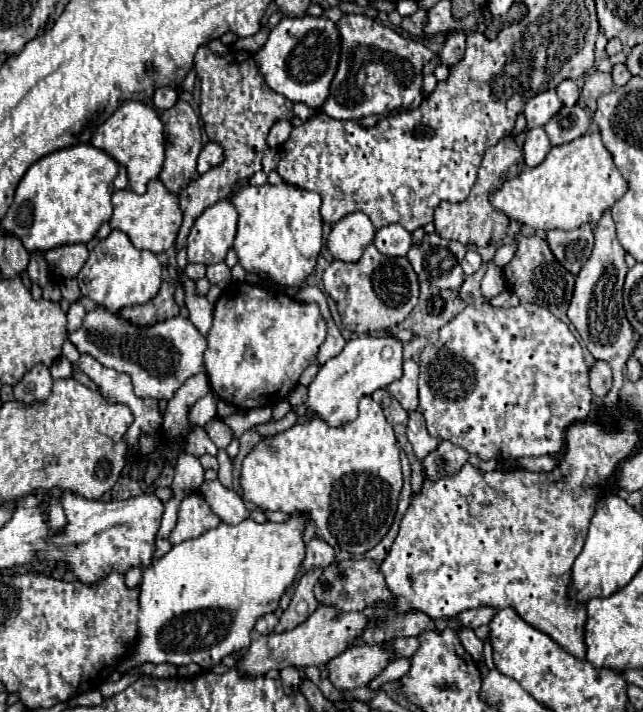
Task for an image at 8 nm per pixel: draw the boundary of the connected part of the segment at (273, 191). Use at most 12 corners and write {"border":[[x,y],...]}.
{"border":[[242,184],[246,272],[302,288],[322,250],[320,196]]}

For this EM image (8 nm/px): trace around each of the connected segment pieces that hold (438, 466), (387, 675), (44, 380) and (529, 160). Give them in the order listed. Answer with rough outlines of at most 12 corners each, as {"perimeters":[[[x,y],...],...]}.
{"perimeters":[[[444,440],[426,456],[428,478],[452,476],[468,452]],[[398,658],[382,670],[368,686],[397,681],[408,672],[408,660]],[[36,364],[12,386],[14,398],[26,404],[52,394],[52,376]],[[530,128],[522,146],[526,166],[542,164],[550,152],[544,128]]]}

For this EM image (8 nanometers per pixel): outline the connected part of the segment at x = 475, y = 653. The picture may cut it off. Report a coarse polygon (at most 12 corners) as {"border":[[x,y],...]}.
{"border":[[472,630],[460,632],[462,646],[482,662],[484,642]]}

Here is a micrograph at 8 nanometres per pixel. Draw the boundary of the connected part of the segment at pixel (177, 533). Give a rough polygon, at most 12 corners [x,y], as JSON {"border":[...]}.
{"border":[[204,496],[182,500],[168,540],[180,544],[216,528],[222,520]]}

